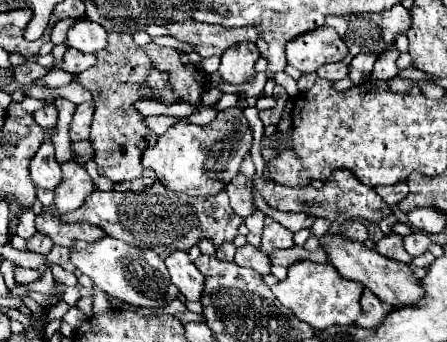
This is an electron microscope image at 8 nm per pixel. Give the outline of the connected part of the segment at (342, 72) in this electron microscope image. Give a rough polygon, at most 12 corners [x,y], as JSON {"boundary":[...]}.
{"boundary":[[332,62],[318,68],[326,80],[342,80],[348,76],[346,62]]}

